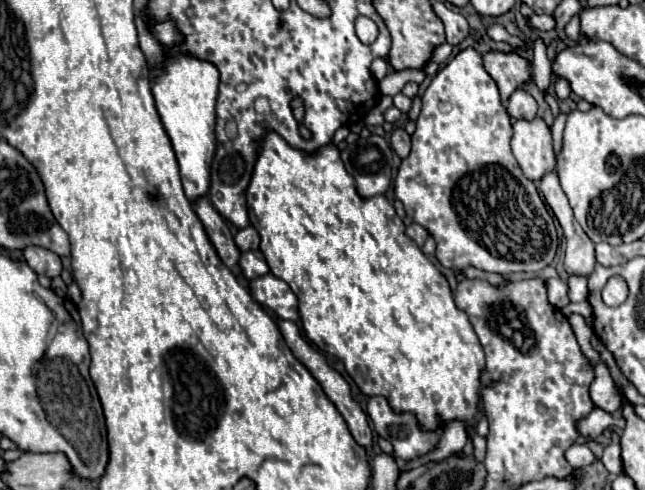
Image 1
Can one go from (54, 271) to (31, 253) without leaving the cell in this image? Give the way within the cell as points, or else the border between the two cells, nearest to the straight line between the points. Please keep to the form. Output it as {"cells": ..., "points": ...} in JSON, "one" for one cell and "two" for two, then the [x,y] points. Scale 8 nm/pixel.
{"cells":"one","points":[[51,262]]}

